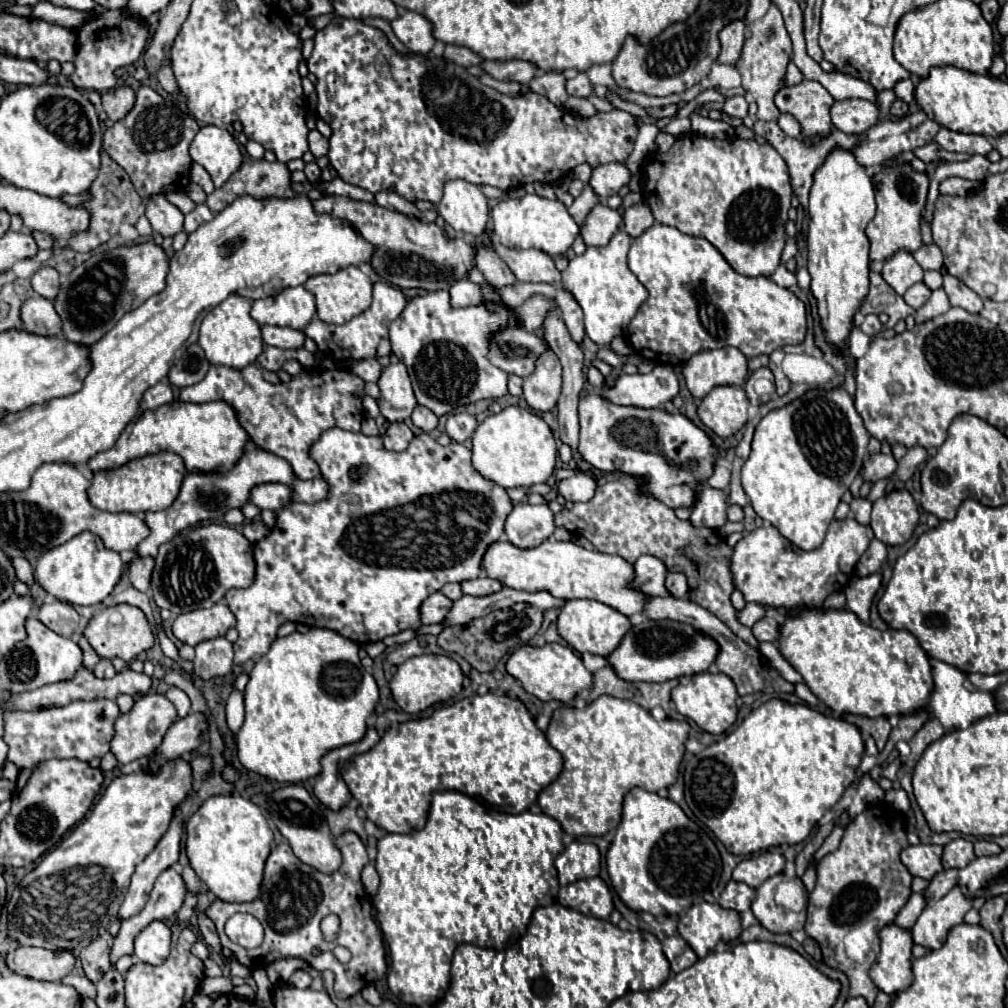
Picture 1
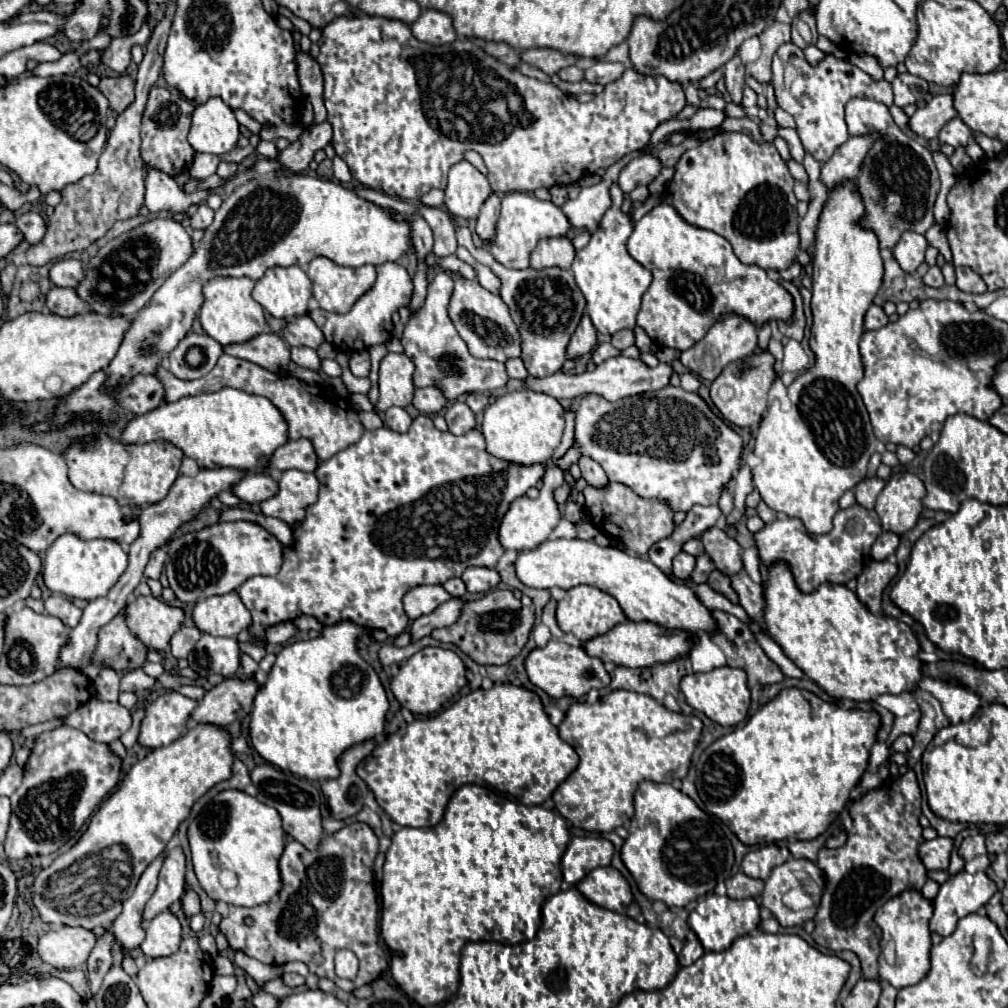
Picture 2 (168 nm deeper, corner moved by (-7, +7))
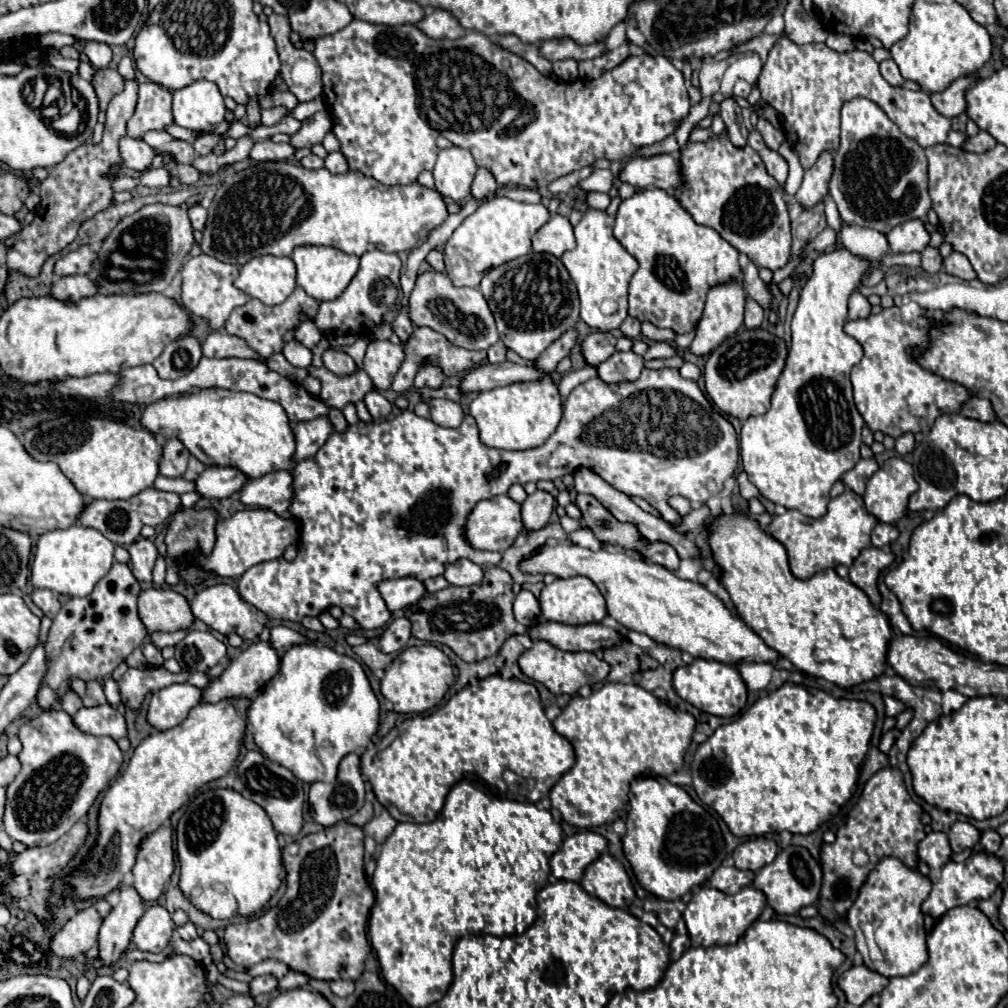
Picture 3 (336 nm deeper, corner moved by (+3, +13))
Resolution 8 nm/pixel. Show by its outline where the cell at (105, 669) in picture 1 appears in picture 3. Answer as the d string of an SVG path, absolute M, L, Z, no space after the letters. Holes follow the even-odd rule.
M88 681L86 683L86 695L84 695L82 703L84 703L84 707L96 707L96 705L104 705L106 703L102 685L98 681Z

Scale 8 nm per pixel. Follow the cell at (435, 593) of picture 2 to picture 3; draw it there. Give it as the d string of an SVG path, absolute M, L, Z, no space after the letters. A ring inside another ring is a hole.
M402 577L402 579L386 579L378 583L378 593L384 599L390 613L402 611L408 605L416 603L420 597L424 597L426 589L420 581L414 577Z

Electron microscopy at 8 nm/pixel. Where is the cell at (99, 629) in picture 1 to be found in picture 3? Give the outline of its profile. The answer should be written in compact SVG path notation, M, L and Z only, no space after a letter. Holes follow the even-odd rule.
M172 589L142 591L138 597L138 613L148 633L188 631L194 623L194 615L186 597Z

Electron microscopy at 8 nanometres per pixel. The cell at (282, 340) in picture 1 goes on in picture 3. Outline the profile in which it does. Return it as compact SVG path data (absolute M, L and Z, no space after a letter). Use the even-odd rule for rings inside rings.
M304 321L296 327L296 341L300 341L302 345L306 345L308 349L312 349L314 345L318 345L322 339L322 331L312 323L312 321Z

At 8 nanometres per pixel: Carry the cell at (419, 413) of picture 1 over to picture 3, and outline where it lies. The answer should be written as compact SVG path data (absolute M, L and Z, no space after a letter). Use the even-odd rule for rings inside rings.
M428 365L424 369L418 371L414 387L422 389L422 387L440 387L444 383L444 373L438 365Z

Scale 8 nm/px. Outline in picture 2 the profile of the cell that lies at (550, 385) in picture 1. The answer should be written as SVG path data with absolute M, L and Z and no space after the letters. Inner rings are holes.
M474 247L472 255L480 263L488 265L502 281L500 299L510 307L512 319L522 331L522 361L526 365L526 371L536 379L562 371L562 365L566 363L568 341L574 329L578 327L586 307L586 301L582 299L582 293L578 291L578 285L574 283L574 275L570 275L570 269L508 269L502 263L498 263L492 255L488 255L488 251L484 251L482 247Z

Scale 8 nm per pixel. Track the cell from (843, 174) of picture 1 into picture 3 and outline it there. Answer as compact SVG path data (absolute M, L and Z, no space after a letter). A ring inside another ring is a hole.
M834 249L814 261L814 273L802 287L800 303L792 319L792 345L786 369L782 371L772 395L772 407L764 415L748 417L740 431L740 459L750 481L772 503L784 505L786 509L798 509L812 519L826 513L832 485L860 459L860 431L864 419L852 399L850 369L854 363L860 363L862 347L854 337L846 335L842 327L846 323L848 297L860 285L866 271L868 263L852 255L848 249Z

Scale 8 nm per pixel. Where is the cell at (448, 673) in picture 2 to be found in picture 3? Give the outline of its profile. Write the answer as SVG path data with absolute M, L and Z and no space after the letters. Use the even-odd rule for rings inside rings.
M420 645L404 649L392 665L386 669L384 679L380 681L382 695L392 703L396 713L426 713L434 709L454 685L454 669L450 659L434 645Z

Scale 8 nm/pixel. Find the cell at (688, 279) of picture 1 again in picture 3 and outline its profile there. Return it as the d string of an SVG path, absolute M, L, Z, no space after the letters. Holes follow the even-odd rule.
M654 187L624 199L616 213L614 237L638 261L638 271L630 281L628 313L656 327L670 327L678 335L698 323L712 285L742 277L738 251L714 229L698 225L680 201L664 189Z

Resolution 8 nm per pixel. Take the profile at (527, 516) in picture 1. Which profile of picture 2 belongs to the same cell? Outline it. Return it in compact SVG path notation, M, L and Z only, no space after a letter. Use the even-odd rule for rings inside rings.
M568 411L566 413L566 429L564 429L564 437L562 437L562 443L558 445L558 449L554 451L552 459L546 463L546 473L542 477L544 485L540 489L540 495L536 499L530 499L530 497L520 497L516 499L512 505L510 505L510 511L504 515L502 519L502 527L500 527L500 539L502 539L502 545L504 549L512 549L512 551L526 551L526 549L534 549L538 547L542 541L546 541L550 537L550 533L554 531L554 527L558 525L558 521L562 519L560 515L560 509L558 509L558 503L554 501L554 489L558 485L564 483L564 473L562 469L558 467L558 459L562 459L568 449L572 447L572 441L574 441L574 413Z

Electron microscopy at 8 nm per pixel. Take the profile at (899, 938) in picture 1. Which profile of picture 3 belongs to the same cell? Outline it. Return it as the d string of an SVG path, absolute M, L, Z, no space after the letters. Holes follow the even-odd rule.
M884 857L876 863L876 867L868 873L868 879L860 887L858 899L848 911L848 925L858 927L860 921L876 921L876 943L884 953L884 963L872 963L864 951L864 965L882 973L884 977L902 977L916 973L928 961L926 949L926 931L924 931L924 915L920 911L922 901L928 897L932 889L932 881L928 875L906 867L896 857Z

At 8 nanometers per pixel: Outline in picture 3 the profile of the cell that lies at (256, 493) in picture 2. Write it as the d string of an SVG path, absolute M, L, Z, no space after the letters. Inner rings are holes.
M206 467L196 479L196 491L208 499L224 499L238 493L246 477L238 469L228 467Z

